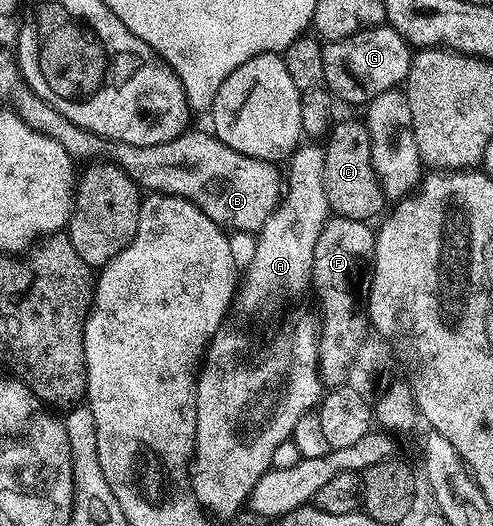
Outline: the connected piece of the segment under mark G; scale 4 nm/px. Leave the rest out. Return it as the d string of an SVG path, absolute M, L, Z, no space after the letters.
M380 26L377 28L362 28L357 34L346 36L343 40L333 40L322 45L324 78L323 84L332 97L344 100L347 104L360 104L366 106L377 94L383 94L390 90L395 90L406 81L413 55L412 45L407 43L407 39L390 26Z

